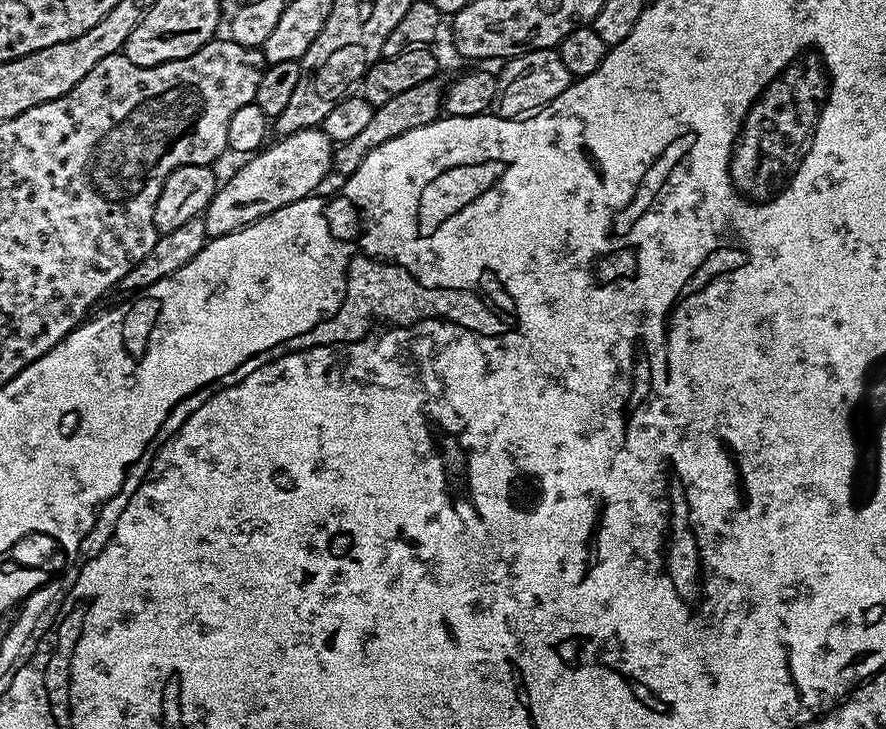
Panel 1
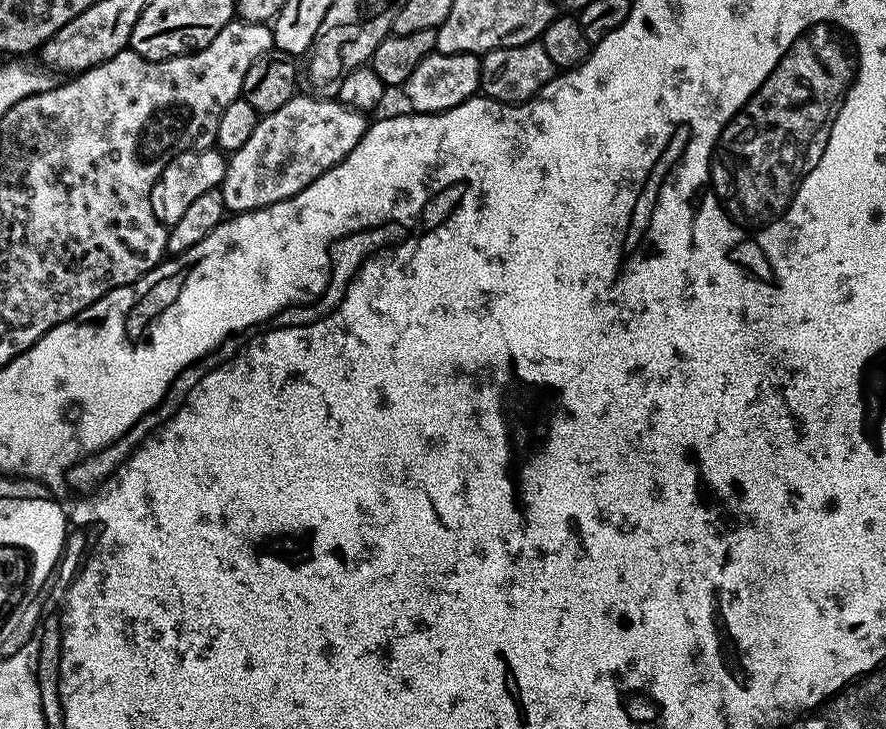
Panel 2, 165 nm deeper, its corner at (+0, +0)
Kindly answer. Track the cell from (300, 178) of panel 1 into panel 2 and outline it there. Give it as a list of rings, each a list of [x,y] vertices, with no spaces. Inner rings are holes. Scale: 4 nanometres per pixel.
[[[297,94],[290,102],[286,102],[286,106],[261,115],[258,126],[254,126],[254,134],[250,134],[246,146],[242,146],[227,157],[228,169],[219,189],[225,209],[229,213],[252,212],[255,208],[265,208],[274,202],[282,202],[298,194],[303,188],[310,186],[314,178],[330,170],[338,161],[344,160],[346,154],[350,154],[350,150],[354,150],[356,143],[363,138],[364,131],[369,125],[365,113],[347,108],[339,99],[311,95]]]

